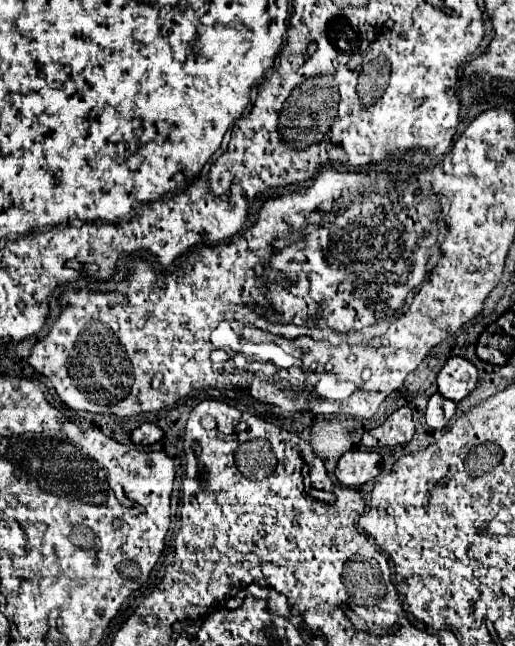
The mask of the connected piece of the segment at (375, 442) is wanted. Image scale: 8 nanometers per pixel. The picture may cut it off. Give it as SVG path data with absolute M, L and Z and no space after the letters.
M400 407L394 411L384 425L364 433L362 443L366 447L382 447L382 445L404 445L414 437L414 421L412 421L412 411L408 407Z

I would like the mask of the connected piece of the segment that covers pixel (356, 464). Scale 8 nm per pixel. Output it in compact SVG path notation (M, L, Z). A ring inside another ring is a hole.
M348 451L340 457L336 477L346 487L360 487L380 473L382 457L376 451Z

